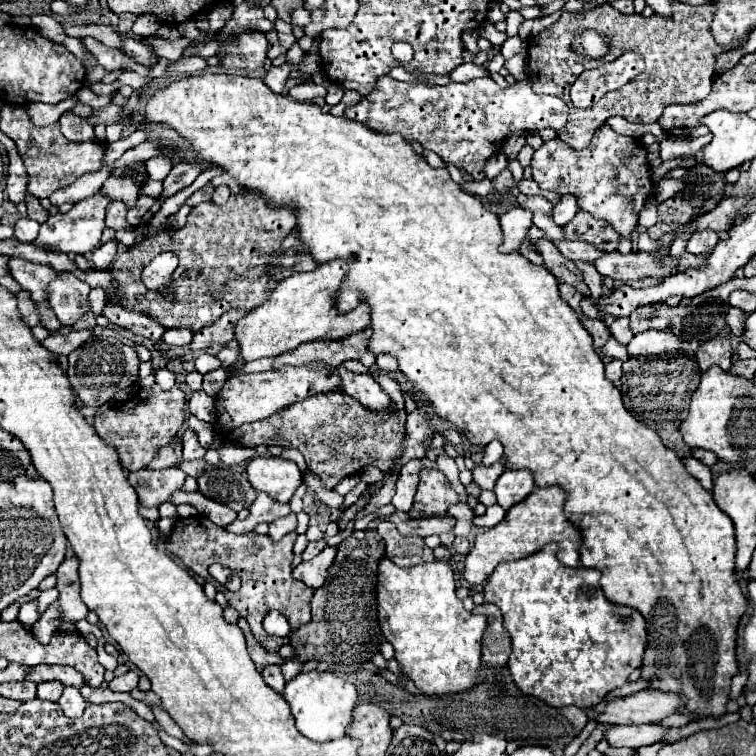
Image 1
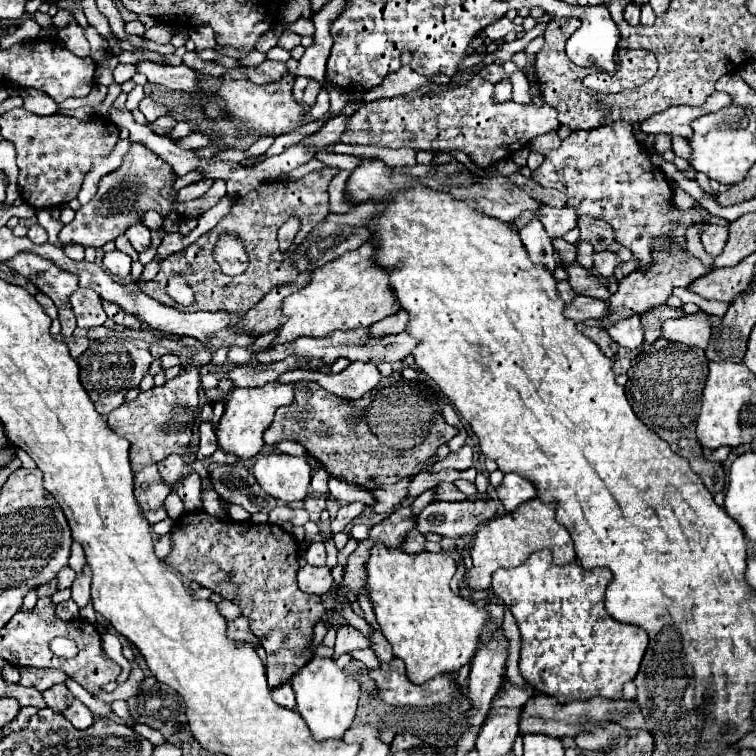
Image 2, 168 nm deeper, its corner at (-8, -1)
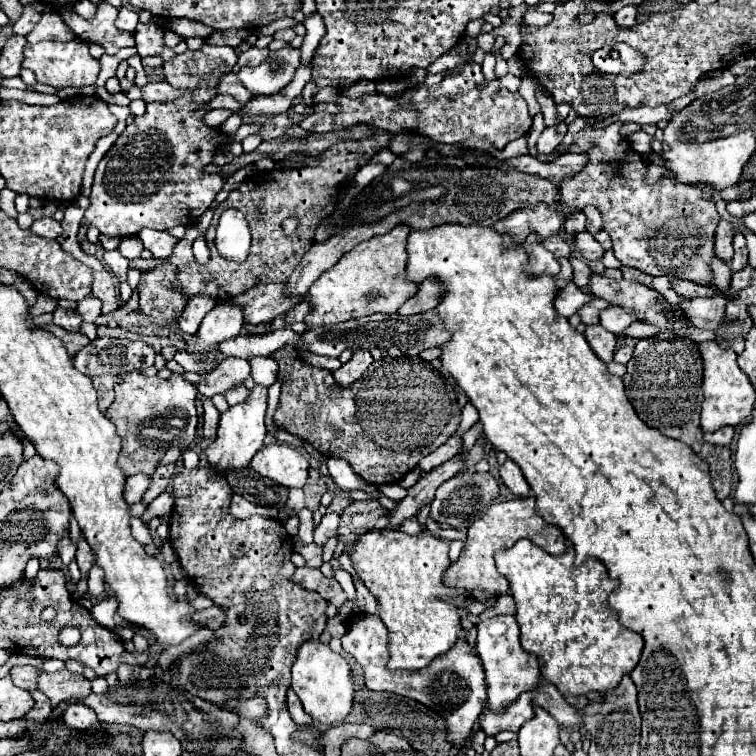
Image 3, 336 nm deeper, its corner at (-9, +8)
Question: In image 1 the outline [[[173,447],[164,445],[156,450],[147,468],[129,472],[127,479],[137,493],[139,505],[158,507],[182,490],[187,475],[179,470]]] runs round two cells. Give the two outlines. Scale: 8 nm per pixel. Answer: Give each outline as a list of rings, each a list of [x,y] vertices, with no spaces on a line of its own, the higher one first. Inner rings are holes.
[[[169,444],[159,447],[159,449],[156,450],[154,458],[150,461],[150,464],[147,465],[147,468],[161,470],[169,467],[175,467],[178,462],[179,460],[173,451],[173,447]]]
[[[178,466],[161,470],[144,468],[129,472],[127,479],[137,493],[139,505],[157,508],[182,490],[187,475]]]

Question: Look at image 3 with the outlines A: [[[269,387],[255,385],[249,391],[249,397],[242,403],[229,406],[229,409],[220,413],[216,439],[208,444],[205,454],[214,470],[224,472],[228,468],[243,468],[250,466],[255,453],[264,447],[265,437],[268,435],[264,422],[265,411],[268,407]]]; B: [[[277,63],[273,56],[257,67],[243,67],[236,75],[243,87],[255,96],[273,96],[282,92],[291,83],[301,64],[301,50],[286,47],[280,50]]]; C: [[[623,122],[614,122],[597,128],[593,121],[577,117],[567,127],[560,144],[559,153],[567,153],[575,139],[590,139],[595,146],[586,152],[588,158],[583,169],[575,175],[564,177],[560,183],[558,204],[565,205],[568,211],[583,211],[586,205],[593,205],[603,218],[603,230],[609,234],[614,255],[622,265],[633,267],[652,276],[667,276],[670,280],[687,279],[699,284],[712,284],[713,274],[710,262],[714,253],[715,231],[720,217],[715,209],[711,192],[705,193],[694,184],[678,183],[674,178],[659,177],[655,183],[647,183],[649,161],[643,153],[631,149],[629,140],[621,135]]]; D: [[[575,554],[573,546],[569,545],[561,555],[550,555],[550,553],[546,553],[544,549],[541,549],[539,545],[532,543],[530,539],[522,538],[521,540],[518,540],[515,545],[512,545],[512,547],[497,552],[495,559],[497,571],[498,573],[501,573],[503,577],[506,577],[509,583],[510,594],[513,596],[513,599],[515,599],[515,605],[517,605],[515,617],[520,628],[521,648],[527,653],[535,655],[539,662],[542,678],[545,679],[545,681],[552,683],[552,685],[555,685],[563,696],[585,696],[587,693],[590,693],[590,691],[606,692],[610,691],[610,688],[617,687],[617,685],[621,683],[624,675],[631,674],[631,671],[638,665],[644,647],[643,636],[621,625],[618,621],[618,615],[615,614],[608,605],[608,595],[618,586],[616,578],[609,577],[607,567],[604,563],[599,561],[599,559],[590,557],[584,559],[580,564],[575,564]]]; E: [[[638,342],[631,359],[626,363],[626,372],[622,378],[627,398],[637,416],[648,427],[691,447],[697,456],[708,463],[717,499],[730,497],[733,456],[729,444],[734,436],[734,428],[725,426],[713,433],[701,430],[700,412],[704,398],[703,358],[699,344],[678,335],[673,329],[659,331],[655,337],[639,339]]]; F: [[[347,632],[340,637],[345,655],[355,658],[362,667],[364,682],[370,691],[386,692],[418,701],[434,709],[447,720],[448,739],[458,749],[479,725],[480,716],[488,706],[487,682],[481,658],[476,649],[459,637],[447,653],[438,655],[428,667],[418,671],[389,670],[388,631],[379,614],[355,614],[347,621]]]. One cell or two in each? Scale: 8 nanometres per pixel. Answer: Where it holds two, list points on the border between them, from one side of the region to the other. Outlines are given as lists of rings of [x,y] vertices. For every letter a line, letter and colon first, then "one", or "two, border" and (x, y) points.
A: one
B: one
C: one
D: one
E: two, border (704, 432), (703, 437), (708, 444), (728, 446)
F: one

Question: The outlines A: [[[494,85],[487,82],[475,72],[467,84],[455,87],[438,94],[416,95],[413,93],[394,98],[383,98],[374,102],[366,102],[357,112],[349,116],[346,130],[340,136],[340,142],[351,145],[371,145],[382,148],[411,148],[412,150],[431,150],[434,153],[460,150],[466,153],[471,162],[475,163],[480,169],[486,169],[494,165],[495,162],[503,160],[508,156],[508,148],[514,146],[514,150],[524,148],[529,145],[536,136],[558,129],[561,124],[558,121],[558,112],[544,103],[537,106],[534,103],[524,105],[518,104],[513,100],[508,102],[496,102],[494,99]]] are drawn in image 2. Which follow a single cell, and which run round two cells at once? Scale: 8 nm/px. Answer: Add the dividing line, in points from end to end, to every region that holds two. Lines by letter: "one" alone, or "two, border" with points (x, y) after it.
A: one

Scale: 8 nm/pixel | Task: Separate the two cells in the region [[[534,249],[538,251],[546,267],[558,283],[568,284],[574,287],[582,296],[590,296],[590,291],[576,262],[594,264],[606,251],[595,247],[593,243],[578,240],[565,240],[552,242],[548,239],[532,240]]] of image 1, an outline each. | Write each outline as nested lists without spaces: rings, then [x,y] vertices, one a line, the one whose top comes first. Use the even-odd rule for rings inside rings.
[[[543,238],[532,240],[532,245],[538,251],[537,253],[542,256],[543,267],[546,267],[554,275],[558,283],[574,287],[574,290],[578,291],[582,296],[590,296],[588,286],[586,286],[576,262],[566,259],[555,245],[555,242]]]
[[[565,240],[562,242],[555,242],[555,245],[562,252],[566,259],[575,262],[586,262],[594,264],[597,259],[601,258],[606,251],[602,251],[595,247],[593,243],[587,243],[578,240]]]

